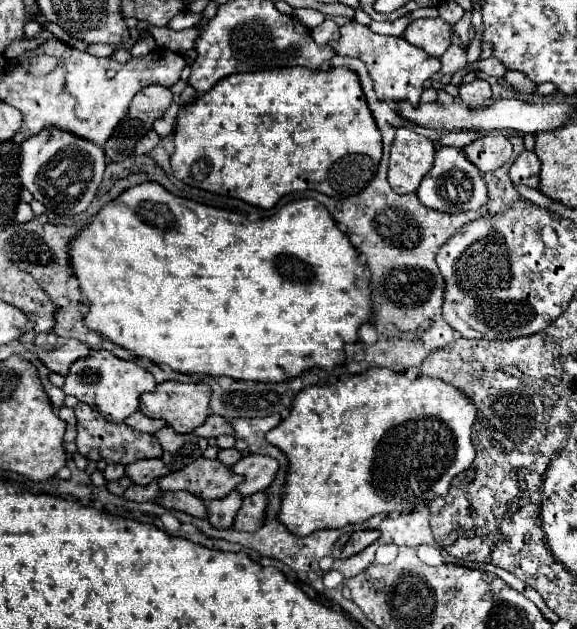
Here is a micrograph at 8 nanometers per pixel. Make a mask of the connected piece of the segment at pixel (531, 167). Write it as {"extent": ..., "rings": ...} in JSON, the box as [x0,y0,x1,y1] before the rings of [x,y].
{"extent":[509,151,541,189],"rings":[[[523,151],[509,169],[509,177],[515,185],[525,185],[531,189],[539,189],[539,171],[541,163],[531,151]]]}

